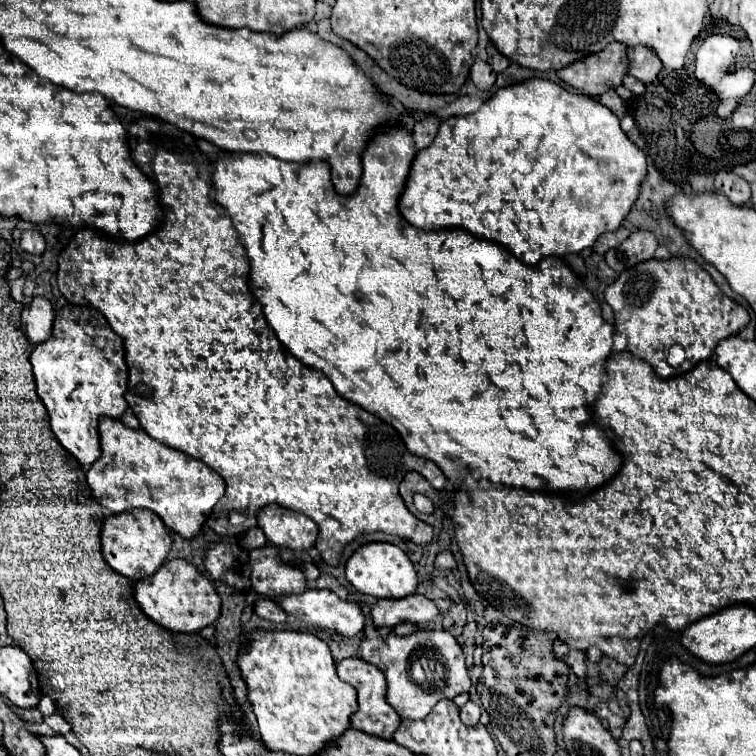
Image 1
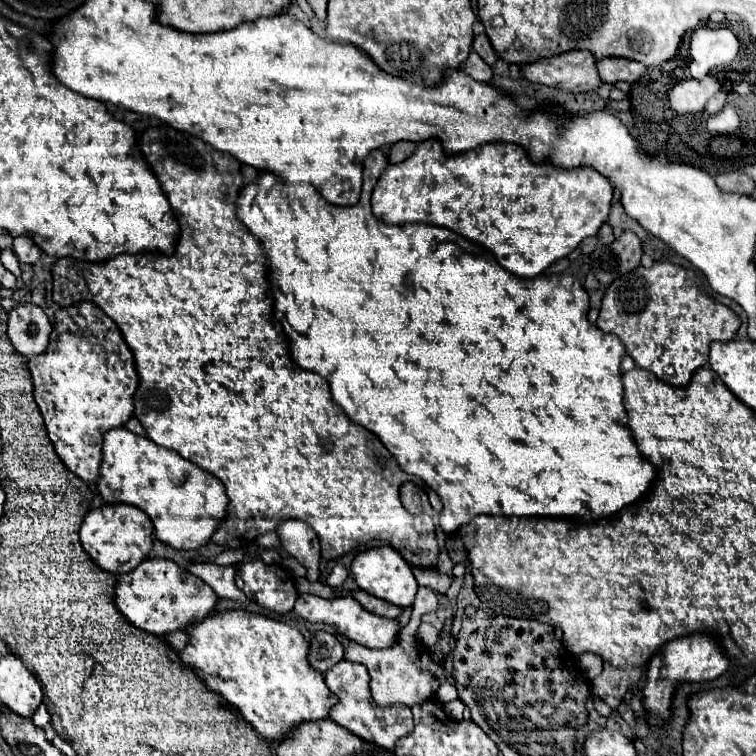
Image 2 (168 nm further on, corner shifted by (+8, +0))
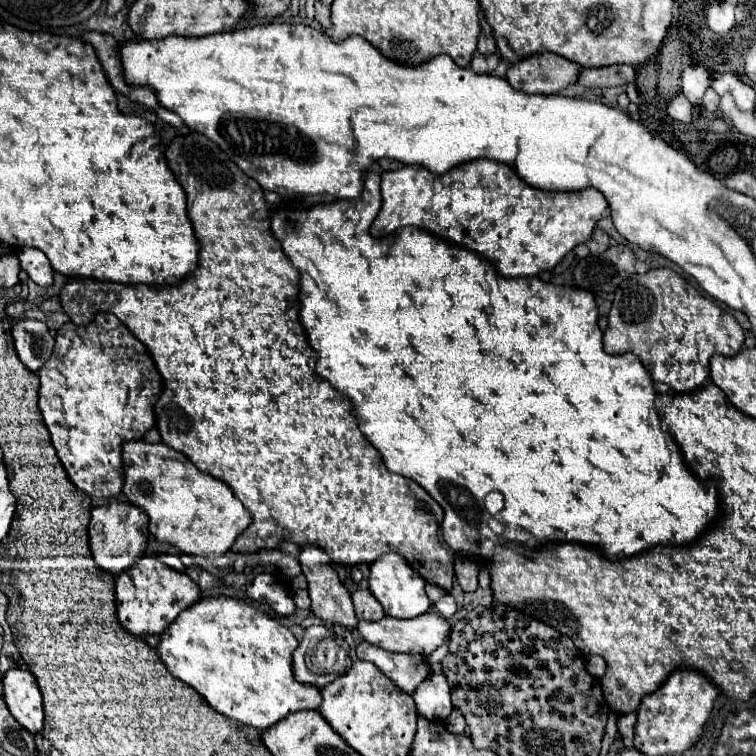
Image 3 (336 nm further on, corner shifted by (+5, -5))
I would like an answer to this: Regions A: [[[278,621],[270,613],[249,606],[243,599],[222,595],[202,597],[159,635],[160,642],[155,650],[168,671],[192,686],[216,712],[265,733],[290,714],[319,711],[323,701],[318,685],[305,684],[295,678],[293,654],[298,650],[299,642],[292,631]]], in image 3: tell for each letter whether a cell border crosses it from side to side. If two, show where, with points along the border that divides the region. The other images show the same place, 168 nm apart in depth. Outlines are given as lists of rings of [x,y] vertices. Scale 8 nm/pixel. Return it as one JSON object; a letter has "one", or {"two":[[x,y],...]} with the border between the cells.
{"A":"one"}

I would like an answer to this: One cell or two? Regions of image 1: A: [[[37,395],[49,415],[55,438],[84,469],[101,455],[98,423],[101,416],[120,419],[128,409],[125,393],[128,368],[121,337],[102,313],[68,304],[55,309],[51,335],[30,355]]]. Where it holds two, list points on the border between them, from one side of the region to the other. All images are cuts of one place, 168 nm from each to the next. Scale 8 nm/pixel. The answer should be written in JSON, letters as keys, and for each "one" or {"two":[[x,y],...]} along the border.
{"A":"one"}

